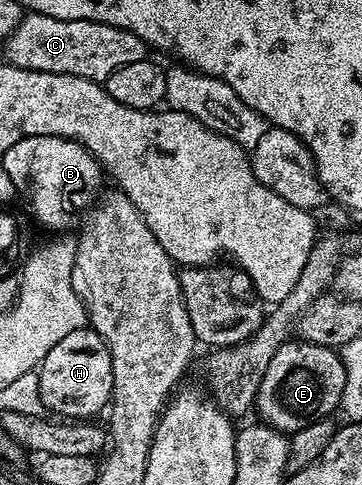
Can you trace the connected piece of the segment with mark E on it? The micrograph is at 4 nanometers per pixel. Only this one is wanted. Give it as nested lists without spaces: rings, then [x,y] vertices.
[[[289,340],[281,348],[277,348],[277,352],[273,355],[273,360],[269,363],[269,368],[265,372],[265,376],[261,380],[261,388],[257,388],[257,396],[255,397],[255,405],[253,407],[254,413],[258,415],[262,421],[266,422],[268,426],[275,430],[280,430],[283,434],[288,436],[295,434],[301,428],[305,428],[305,424],[313,424],[322,418],[331,418],[334,415],[334,410],[340,409],[343,393],[345,392],[345,364],[342,357],[330,346],[318,346],[317,344],[309,344],[302,340]]]

